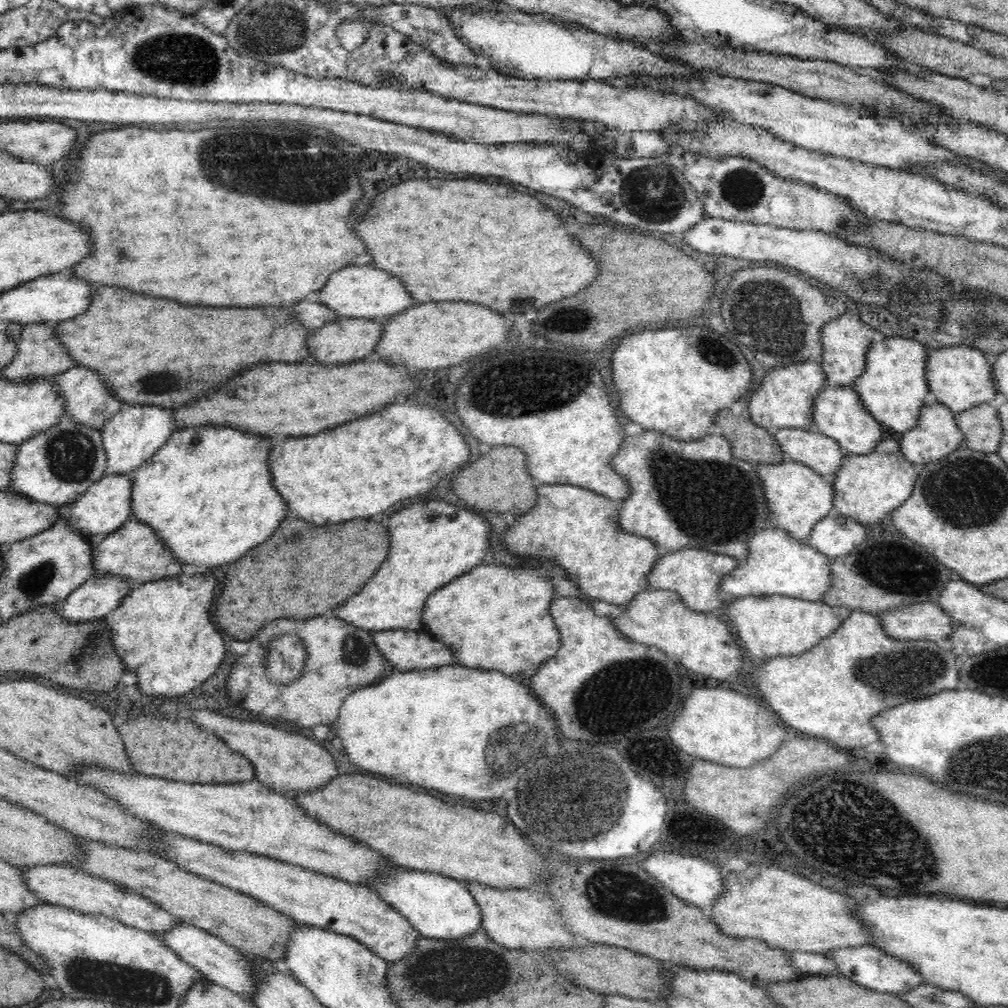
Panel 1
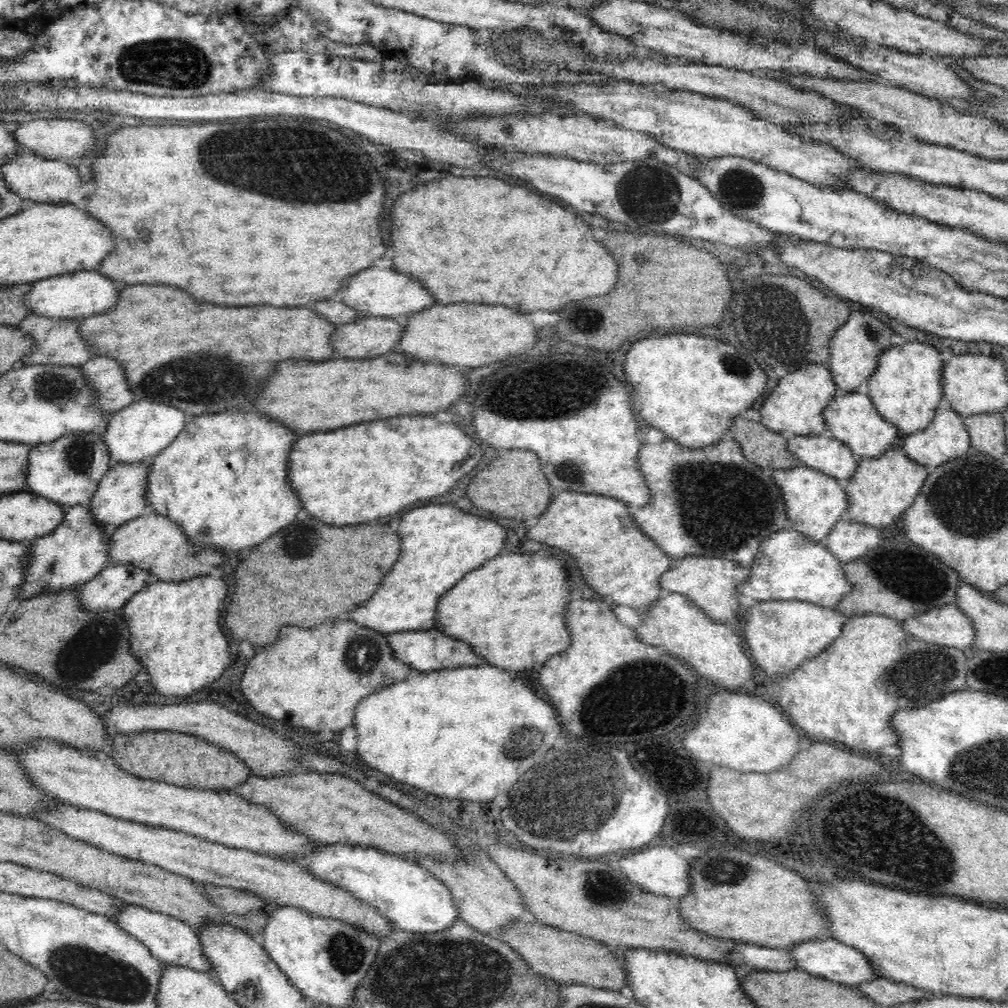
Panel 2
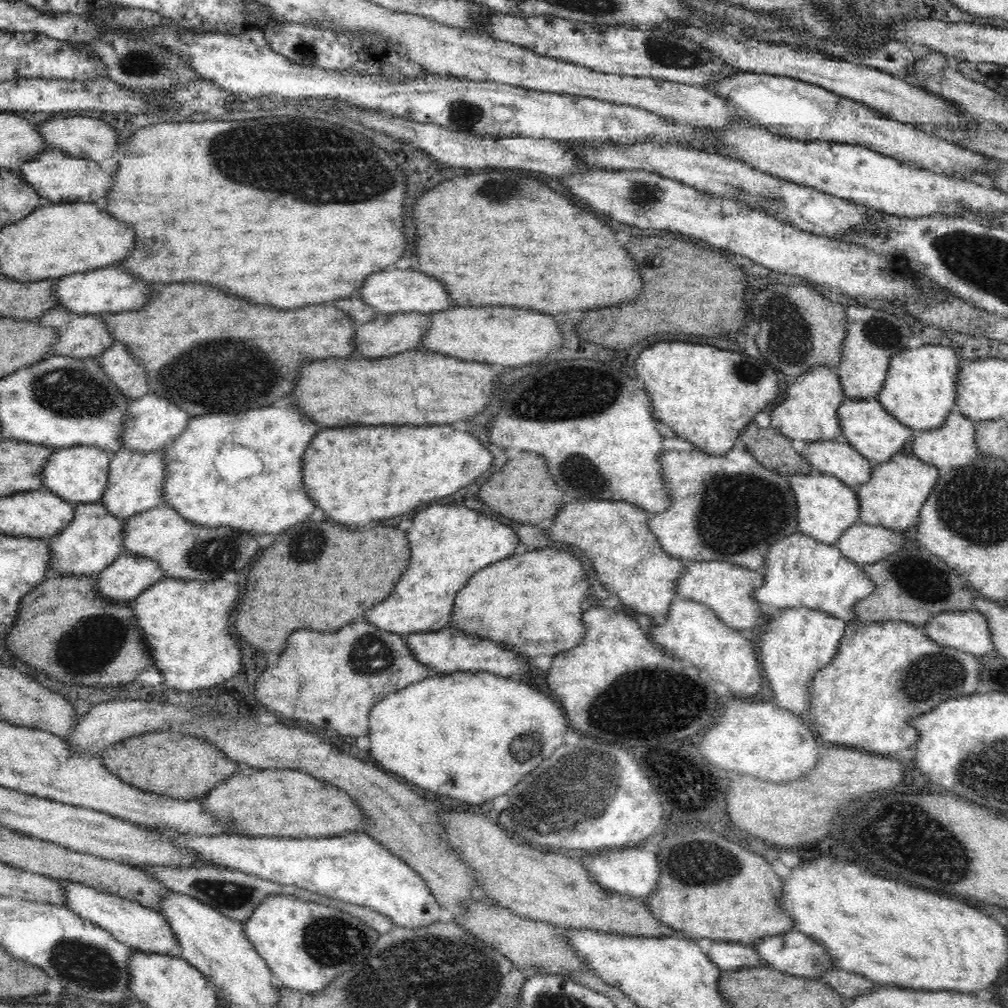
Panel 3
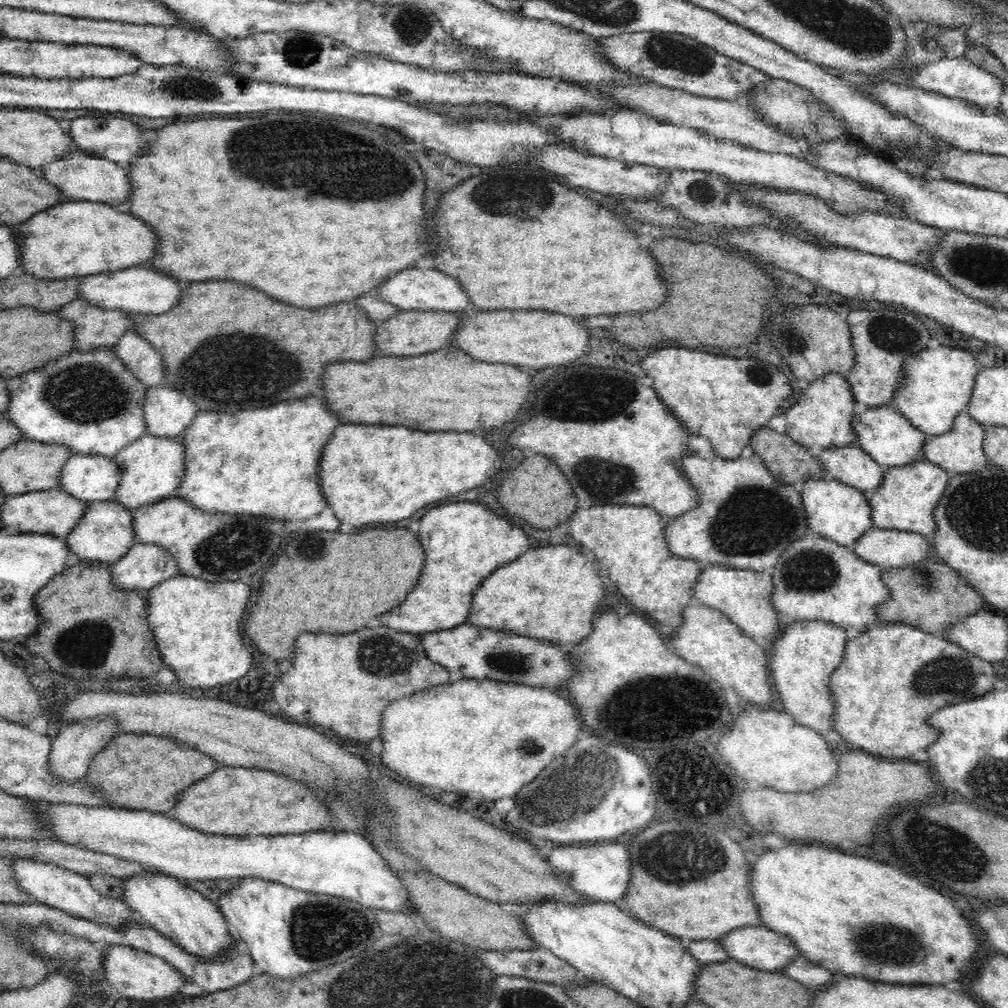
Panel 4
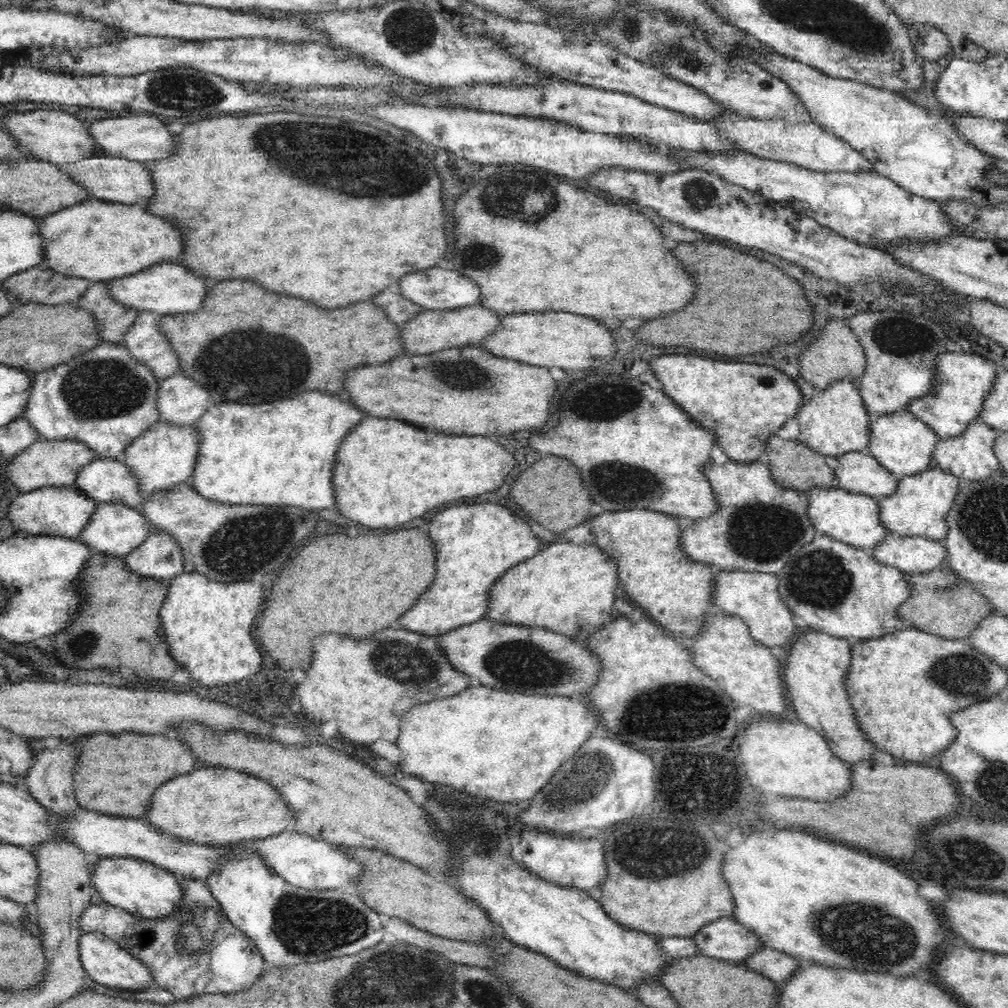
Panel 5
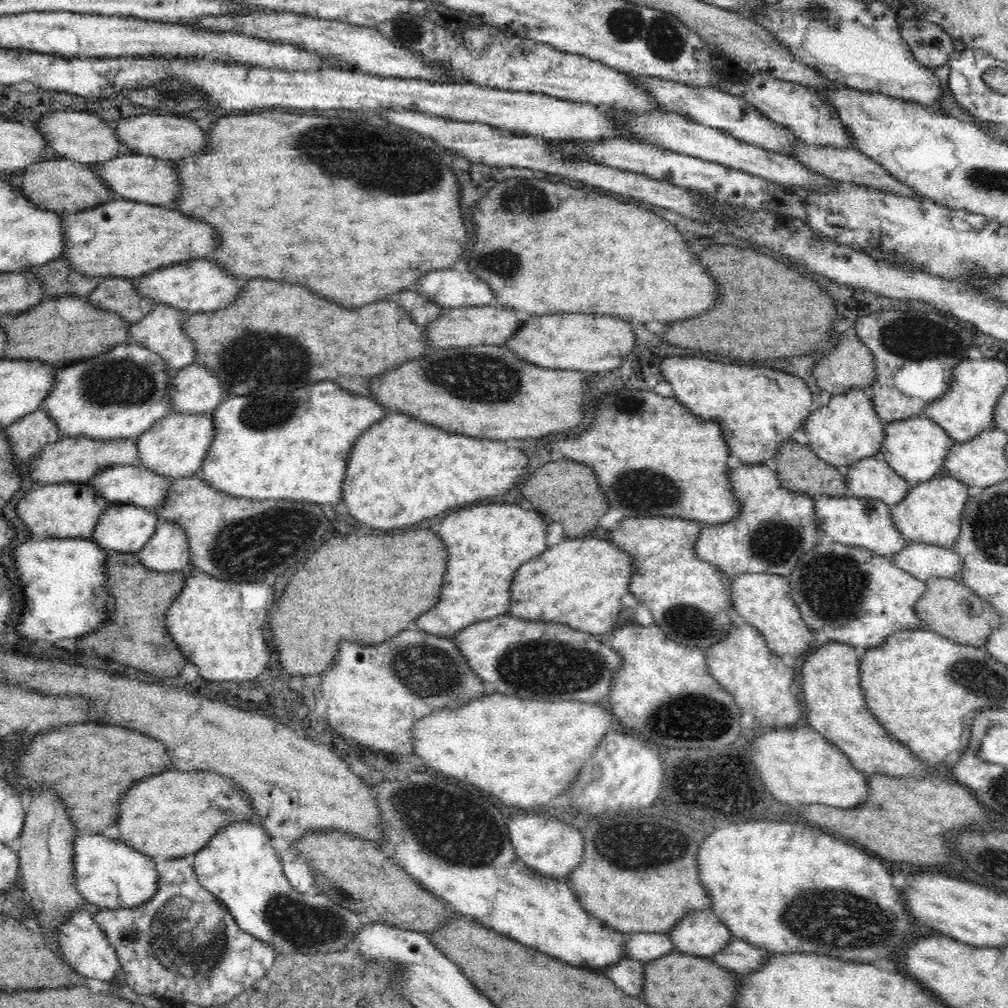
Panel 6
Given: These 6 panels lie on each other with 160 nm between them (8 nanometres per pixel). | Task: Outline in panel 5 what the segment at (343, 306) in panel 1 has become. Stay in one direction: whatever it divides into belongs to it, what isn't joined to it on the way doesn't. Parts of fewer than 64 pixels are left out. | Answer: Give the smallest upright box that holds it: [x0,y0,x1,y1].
[400,268,480,311]

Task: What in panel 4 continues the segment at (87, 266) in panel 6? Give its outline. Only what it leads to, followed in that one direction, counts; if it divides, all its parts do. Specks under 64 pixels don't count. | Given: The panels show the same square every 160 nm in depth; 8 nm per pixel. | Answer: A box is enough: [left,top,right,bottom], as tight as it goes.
[16,200,158,280]

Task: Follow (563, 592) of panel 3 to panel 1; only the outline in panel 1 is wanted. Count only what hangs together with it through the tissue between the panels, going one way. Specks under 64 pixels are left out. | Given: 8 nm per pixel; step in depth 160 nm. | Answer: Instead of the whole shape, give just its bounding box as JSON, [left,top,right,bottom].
[422,564,561,674]

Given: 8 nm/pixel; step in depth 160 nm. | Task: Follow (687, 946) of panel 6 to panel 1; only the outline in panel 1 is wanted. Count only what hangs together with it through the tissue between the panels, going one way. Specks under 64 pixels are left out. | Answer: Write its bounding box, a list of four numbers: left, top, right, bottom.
[822,946,922,994]

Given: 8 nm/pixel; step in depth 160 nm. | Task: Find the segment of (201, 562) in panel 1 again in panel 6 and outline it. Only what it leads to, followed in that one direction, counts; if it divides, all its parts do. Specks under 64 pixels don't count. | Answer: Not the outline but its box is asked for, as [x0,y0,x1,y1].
[201,380,386,504]

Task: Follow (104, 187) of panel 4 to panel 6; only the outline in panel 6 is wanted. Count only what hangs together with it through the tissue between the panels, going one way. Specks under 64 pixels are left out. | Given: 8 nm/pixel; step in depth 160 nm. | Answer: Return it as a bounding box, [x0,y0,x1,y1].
[94,153,180,206]

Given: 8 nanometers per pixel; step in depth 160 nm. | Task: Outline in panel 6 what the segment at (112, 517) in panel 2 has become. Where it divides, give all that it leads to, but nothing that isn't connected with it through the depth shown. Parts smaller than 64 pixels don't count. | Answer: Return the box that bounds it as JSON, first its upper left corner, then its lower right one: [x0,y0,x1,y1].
[138,409,214,478]

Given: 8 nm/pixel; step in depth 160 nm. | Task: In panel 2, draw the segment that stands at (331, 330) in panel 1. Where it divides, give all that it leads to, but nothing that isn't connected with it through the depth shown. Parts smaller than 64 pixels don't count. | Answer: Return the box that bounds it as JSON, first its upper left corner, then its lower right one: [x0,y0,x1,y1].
[332,317,405,358]

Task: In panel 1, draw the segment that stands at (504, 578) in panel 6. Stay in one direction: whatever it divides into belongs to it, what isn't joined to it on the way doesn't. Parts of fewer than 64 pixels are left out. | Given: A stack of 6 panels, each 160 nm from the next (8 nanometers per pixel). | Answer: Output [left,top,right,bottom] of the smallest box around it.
[336,502,490,632]

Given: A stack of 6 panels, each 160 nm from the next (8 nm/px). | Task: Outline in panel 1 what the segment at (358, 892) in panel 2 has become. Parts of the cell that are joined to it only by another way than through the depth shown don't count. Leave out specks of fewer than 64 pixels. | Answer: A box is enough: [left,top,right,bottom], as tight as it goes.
[363,865,482,939]

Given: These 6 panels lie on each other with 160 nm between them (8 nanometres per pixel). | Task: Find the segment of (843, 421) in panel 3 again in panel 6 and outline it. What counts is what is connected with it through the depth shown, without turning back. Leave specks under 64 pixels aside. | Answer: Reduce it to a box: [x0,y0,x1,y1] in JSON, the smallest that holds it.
[879,416,955,487]

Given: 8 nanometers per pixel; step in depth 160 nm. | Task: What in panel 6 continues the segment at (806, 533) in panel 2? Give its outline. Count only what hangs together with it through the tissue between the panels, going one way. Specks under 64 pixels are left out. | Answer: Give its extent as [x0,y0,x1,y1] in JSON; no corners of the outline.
[815,496,907,558]

